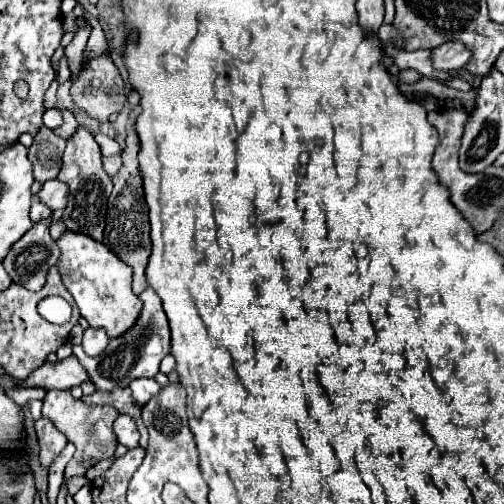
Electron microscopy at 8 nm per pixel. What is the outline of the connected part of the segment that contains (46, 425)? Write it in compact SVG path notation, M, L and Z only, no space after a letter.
M47 418L35 420L35 430L39 438L39 462L45 470L49 470L55 458L67 446L67 438Z

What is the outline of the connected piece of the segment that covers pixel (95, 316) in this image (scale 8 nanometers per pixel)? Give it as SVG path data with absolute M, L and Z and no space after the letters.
M67 230L57 240L57 246L61 248L61 256L57 260L61 280L79 306L81 316L91 328L105 328L109 338L125 334L141 312L141 300L131 290L131 268L121 262L105 244L85 234Z

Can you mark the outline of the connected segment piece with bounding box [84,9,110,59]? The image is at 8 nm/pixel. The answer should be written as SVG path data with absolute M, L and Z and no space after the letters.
M86 9L84 10L84 15L88 17L88 21L92 26L92 32L86 45L86 49L91 54L91 59L102 56L103 54L110 54L104 30L98 19L92 16Z

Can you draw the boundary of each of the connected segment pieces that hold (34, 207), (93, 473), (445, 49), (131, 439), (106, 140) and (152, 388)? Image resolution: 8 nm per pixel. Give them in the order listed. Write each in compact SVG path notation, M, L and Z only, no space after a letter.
M33 200L33 204L31 204L31 220L39 222L39 220L49 218L49 216L51 216L51 210L45 204L41 204L39 200Z
M115 457L110 458L109 460L102 460L98 462L95 466L91 467L86 473L86 477L88 478L88 480L92 483L97 477L102 475L111 467L114 460Z
M447 42L433 48L433 64L439 70L459 70L471 60L469 48L463 42Z
M119 414L119 418L117 418L115 424L113 424L113 430L115 430L115 434L117 434L119 444L127 446L129 450L139 446L139 430L137 430L135 420L133 420L131 416Z
M95 134L95 140L97 140L97 144L101 146L103 156L117 156L117 154L121 154L121 152L123 152L123 148L121 148L113 138L109 138L109 136Z
M139 378L133 380L133 384L129 384L129 388L133 390L133 398L137 400L137 404L145 406L157 392L159 392L159 384L155 380L149 378Z

